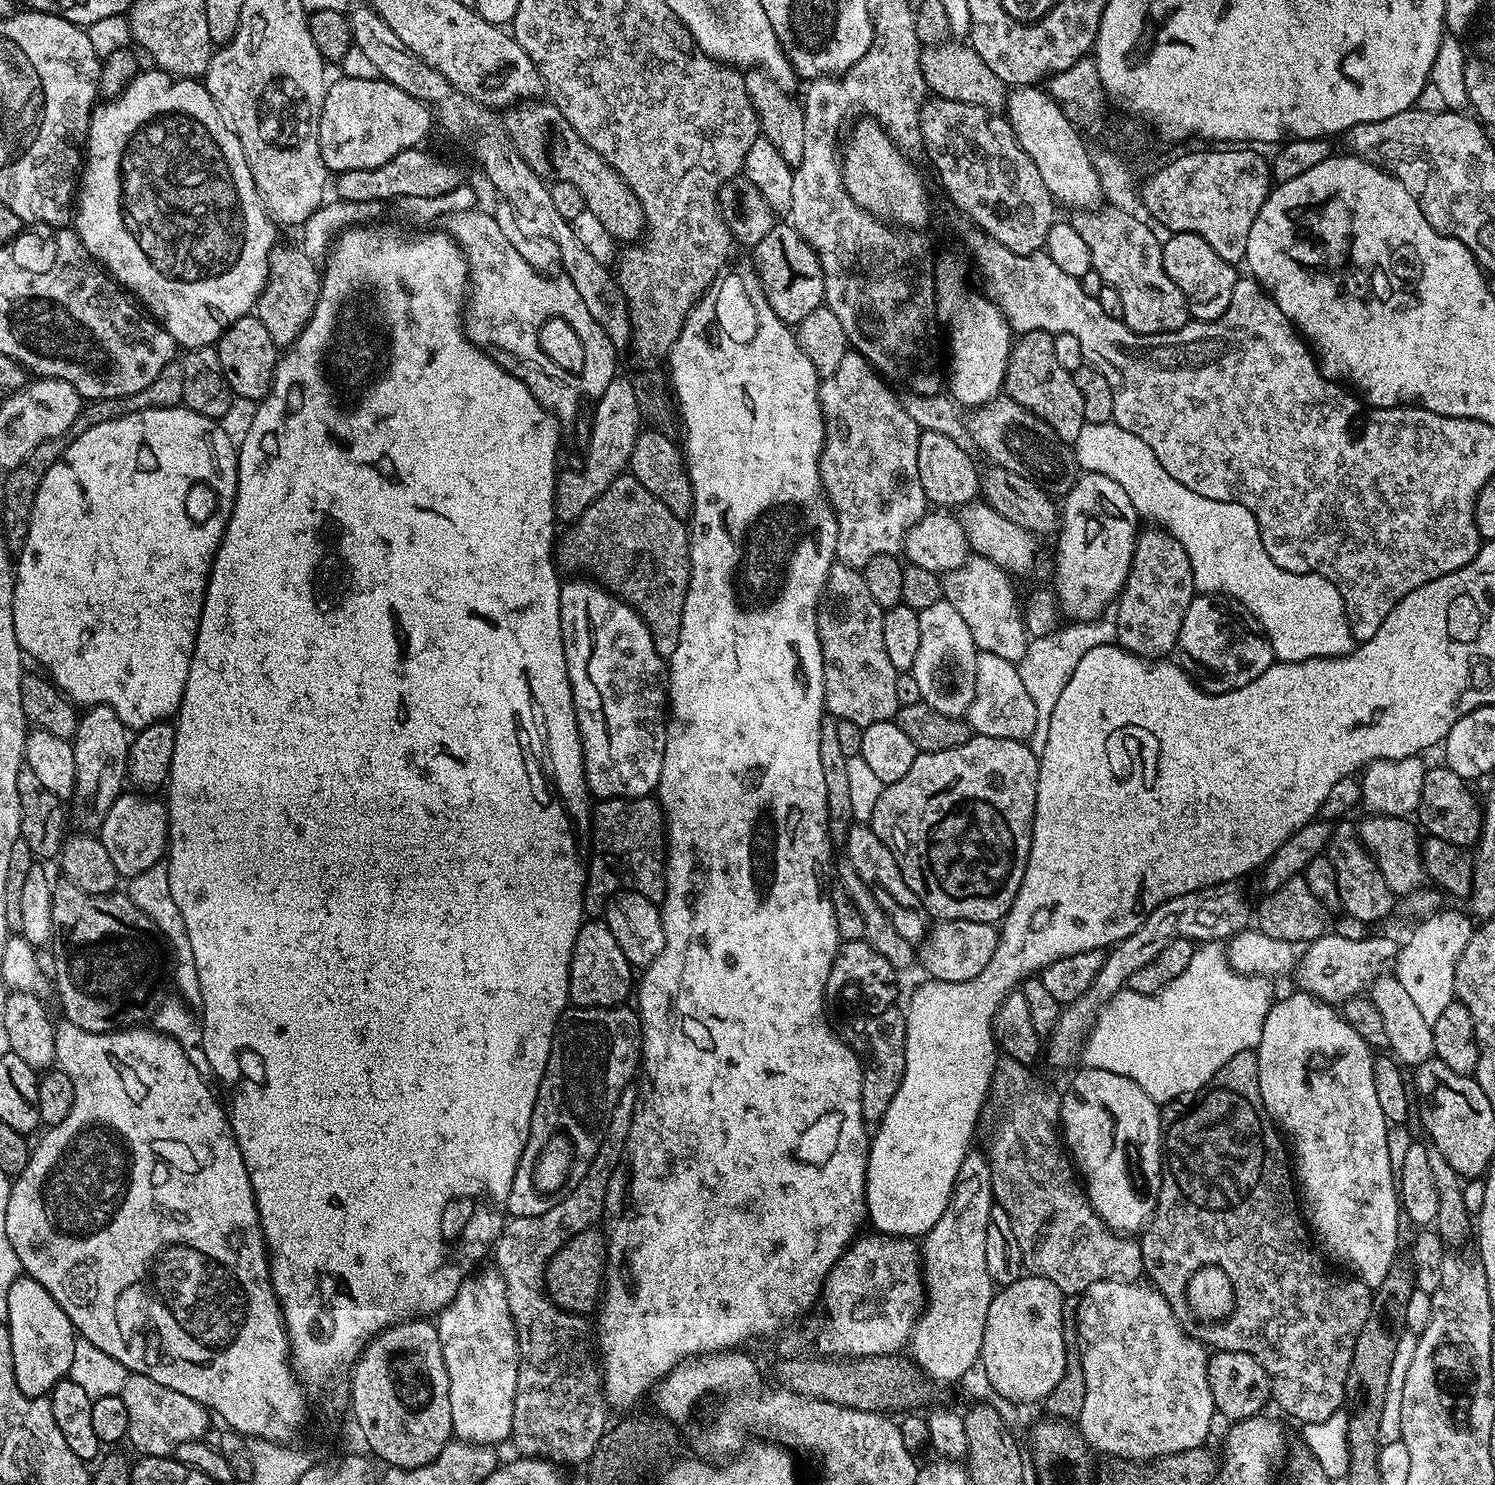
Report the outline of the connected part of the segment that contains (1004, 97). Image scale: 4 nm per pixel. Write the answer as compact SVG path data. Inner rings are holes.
M949 42L925 47L920 53L920 65L925 82L937 97L953 99L954 102L973 103L974 106L984 107L990 113L999 113L1008 103L1009 85L1004 84L1002 78L998 78L998 74L994 74L994 70L990 70L990 66L986 66L986 62L982 62L982 58L978 58L976 51L967 43Z

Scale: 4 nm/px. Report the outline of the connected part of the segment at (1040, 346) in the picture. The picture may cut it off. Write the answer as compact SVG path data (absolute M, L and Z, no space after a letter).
M1026 332L1013 343L1008 355L1003 391L1018 406L1026 406L1055 430L1062 442L1075 445L1085 424L1082 414L1082 394L1074 386L1072 373L1058 363L1054 354L1055 335L1051 332Z

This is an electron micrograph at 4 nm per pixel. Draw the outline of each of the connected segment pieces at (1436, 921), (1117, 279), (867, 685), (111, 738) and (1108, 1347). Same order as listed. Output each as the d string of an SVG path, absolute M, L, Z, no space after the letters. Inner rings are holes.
M1452 908L1441 910L1433 916L1427 916L1419 921L1420 924L1412 932L1408 941L1400 944L1400 953L1396 959L1394 974L1406 986L1410 998L1414 998L1422 1018L1432 1025L1438 1022L1442 1010L1450 1006L1456 995L1454 978L1456 977L1456 963L1466 950L1466 942L1470 942L1474 931L1474 920L1467 911Z
M1119 205L1105 206L1096 211L1075 213L1070 223L1088 247L1092 269L1102 276L1107 287L1118 291L1122 300L1121 319L1124 324L1140 335L1144 324L1160 324L1160 332L1164 332L1164 324L1172 320L1174 329L1181 328L1190 318L1188 304L1162 266L1161 239L1157 238L1150 224L1136 221L1123 213ZM1088 220L1096 220L1096 224L1092 224L1092 228L1084 228L1084 232L1079 232L1080 224L1088 224Z
M833 563L826 595L816 614L816 629L824 659L824 703L827 715L836 717L837 721L857 724L862 729L874 722L893 719L901 708L895 690L898 674L894 666L890 666L890 657L886 655L886 645L882 642L883 617L884 609L874 602L874 598L870 598L863 571L851 568L848 564Z
M93 704L88 712L76 721L76 735L72 737L74 750L74 770L76 771L75 800L70 808L70 824L73 829L84 834L92 834L100 829L110 806L126 788L128 774L129 729L105 704Z
M1099 1280L1091 1284L1079 1297L1076 1307L1076 1329L1080 1331L1080 1361L1086 1378L1086 1403L1082 1405L1082 1414L1078 1421L1078 1431L1084 1437L1089 1448L1104 1456L1117 1456L1123 1460L1156 1460L1159 1456L1169 1456L1185 1452L1191 1448L1201 1447L1212 1428L1212 1419L1218 1413L1214 1406L1214 1394L1210 1394L1210 1378L1208 1377L1209 1349L1199 1339L1188 1340L1184 1333L1185 1325L1170 1310L1170 1302L1158 1289L1148 1282L1134 1280Z

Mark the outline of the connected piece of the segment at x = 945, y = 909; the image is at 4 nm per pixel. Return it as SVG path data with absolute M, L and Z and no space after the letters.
M973 734L962 746L954 746L954 750L938 750L937 752L922 752L914 758L914 766L898 778L898 782L885 784L874 805L870 819L870 827L882 842L894 854L898 862L898 870L902 870L902 878L906 878L906 886L918 894L922 906L929 917L941 920L969 920L983 924L996 924L1003 921L1004 915L1010 910L1014 898L1018 894L1018 886L1022 886L1022 878L1026 874L1028 855L1032 845L1032 815L1036 812L1036 791L1038 790L1038 770L1040 757L1035 756L1030 746L1023 740L1010 738L992 738Z

